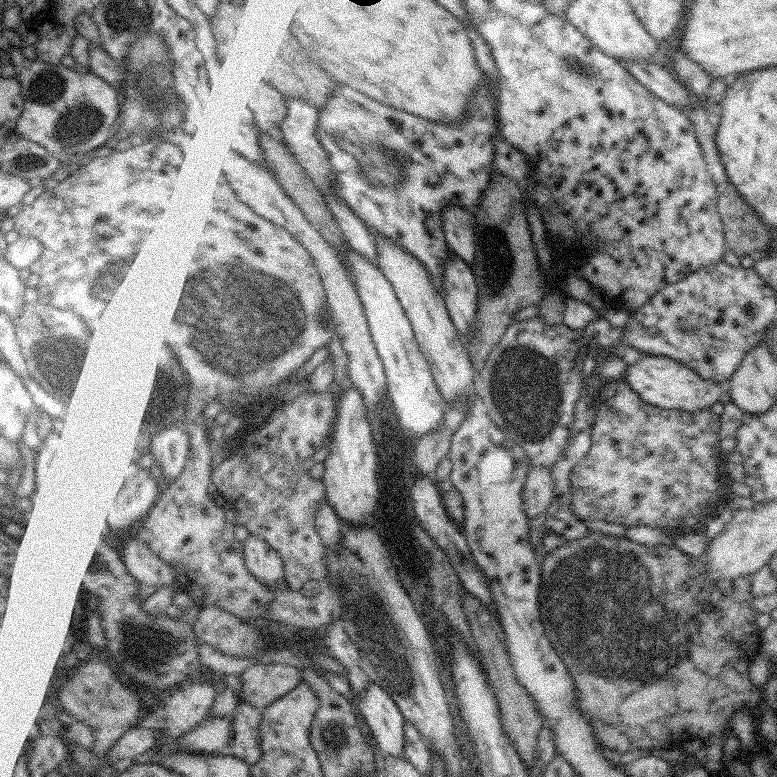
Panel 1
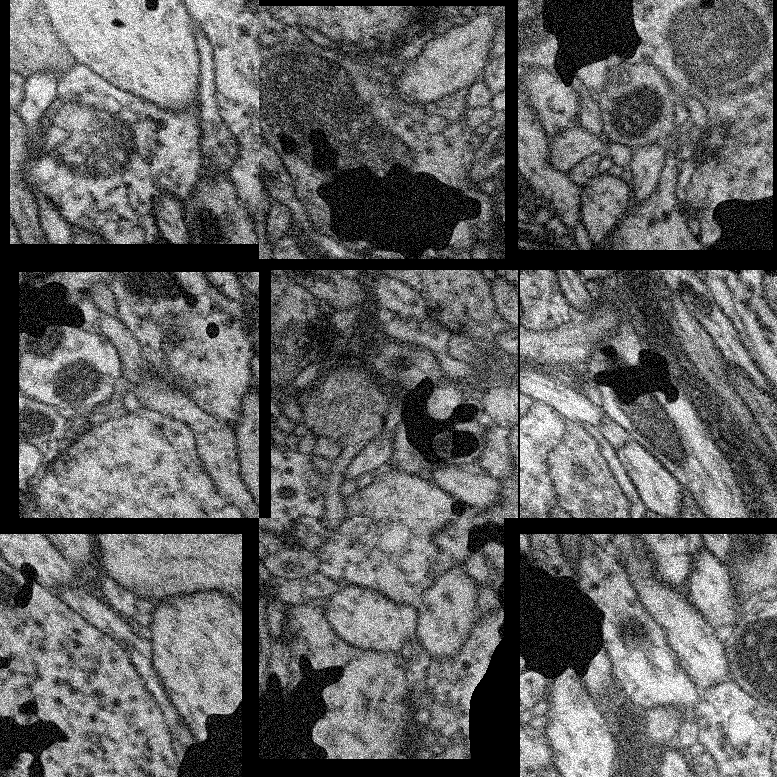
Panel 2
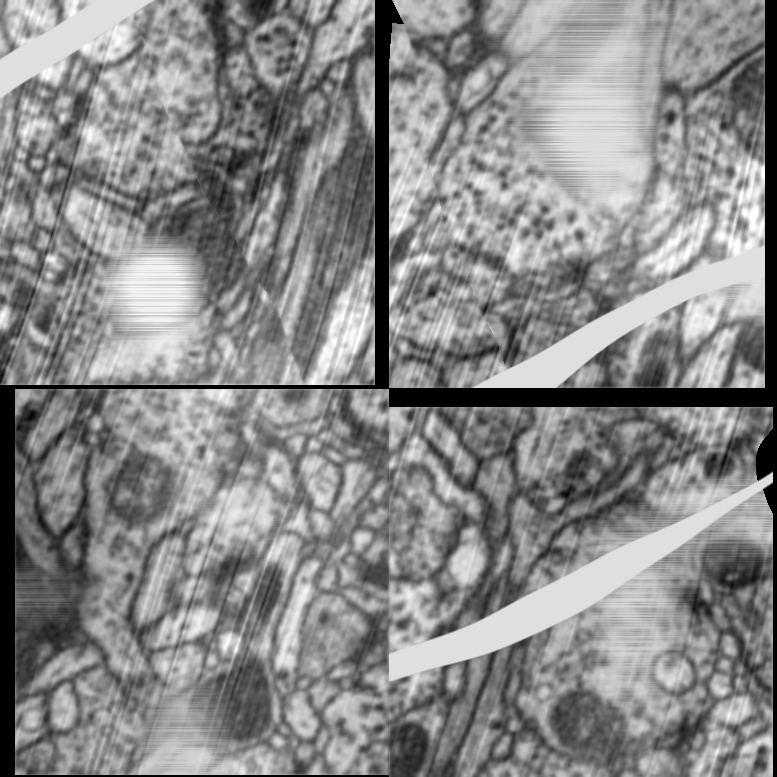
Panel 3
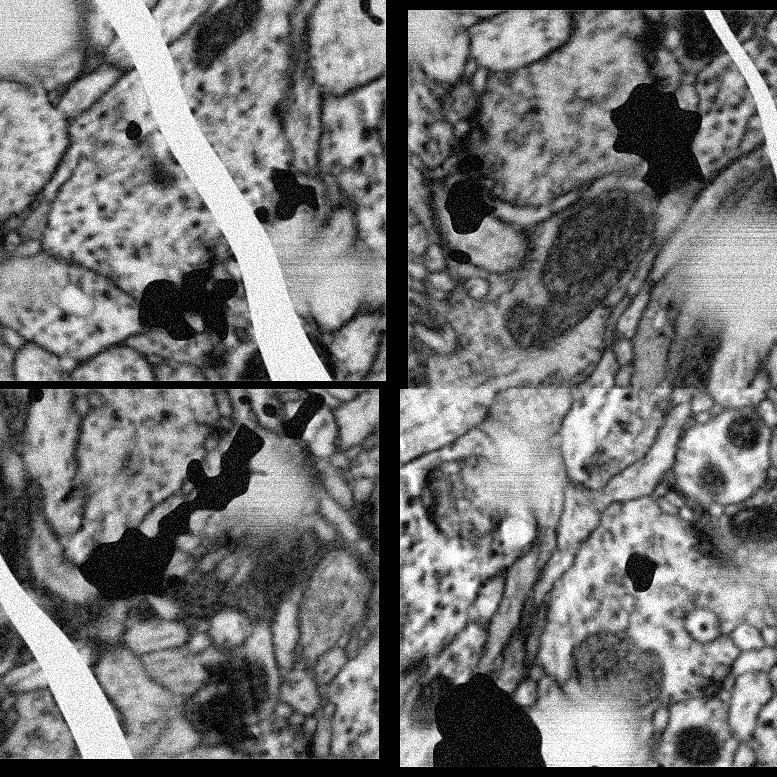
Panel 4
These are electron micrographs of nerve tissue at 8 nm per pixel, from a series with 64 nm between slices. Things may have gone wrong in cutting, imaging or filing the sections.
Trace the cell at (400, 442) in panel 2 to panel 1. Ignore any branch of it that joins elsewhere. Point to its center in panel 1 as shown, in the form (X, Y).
(211, 736)

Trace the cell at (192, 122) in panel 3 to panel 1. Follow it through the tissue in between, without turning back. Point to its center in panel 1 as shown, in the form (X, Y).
(652, 465)

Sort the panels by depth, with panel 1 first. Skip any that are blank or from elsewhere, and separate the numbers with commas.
1, 2, 4, 3

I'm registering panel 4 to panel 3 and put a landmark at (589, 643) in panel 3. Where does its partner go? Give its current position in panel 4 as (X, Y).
(618, 590)

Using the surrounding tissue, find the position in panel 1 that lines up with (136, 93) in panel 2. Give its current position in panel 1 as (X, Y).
(412, 115)

